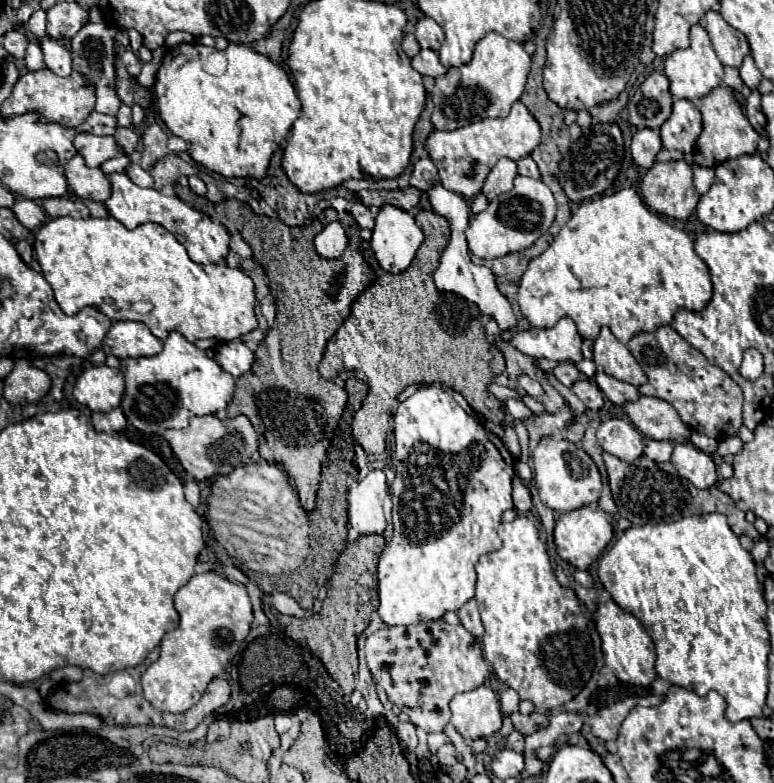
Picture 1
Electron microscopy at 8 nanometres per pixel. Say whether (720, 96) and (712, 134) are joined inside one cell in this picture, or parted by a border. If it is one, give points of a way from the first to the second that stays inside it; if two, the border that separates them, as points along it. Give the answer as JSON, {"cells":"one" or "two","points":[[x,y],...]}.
{"cells":"one","points":[[707,113]]}

